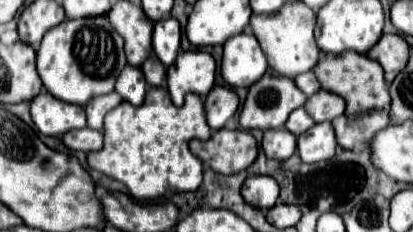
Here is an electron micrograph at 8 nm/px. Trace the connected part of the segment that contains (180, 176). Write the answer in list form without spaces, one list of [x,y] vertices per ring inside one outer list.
[[[149,87],[145,103],[133,107],[123,101],[119,107],[105,115],[105,145],[97,153],[87,155],[91,169],[105,173],[127,185],[129,193],[139,201],[155,197],[195,191],[203,181],[203,163],[189,151],[191,139],[209,139],[211,129],[205,121],[205,107],[199,95],[189,93],[183,107],[171,103],[165,87]]]

